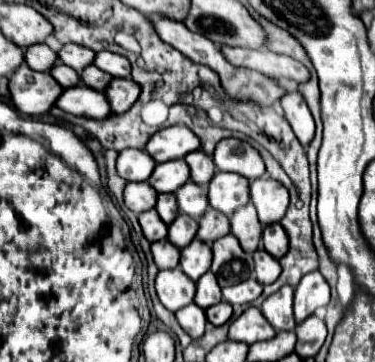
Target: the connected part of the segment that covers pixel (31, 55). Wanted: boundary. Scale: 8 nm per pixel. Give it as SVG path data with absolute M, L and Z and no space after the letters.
M38 43L38 45L30 45L24 49L24 61L34 69L34 71L48 71L50 65L54 65L58 59L58 55L46 45L46 43Z

